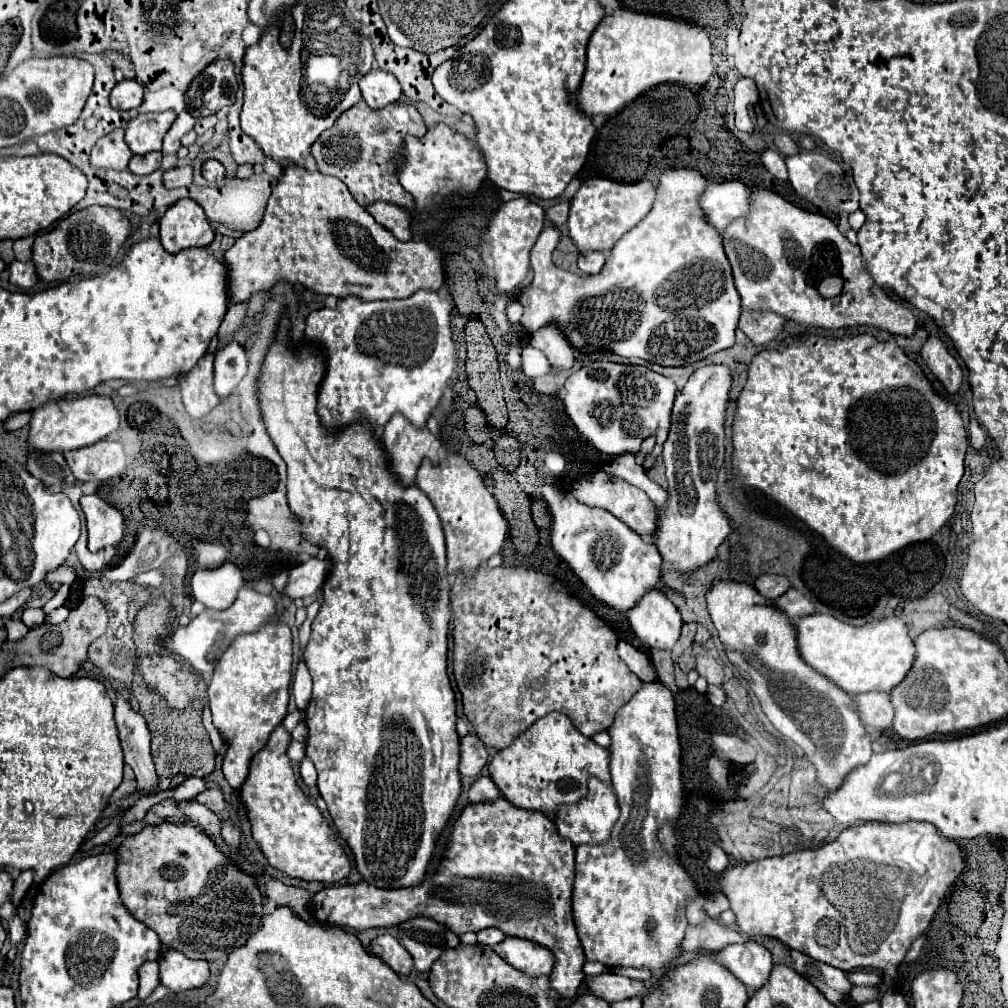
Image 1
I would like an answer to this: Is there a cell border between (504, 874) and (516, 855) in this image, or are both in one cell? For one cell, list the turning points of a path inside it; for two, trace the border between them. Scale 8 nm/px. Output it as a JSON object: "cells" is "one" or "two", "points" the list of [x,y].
{"cells":"one","points":[[511,857]]}

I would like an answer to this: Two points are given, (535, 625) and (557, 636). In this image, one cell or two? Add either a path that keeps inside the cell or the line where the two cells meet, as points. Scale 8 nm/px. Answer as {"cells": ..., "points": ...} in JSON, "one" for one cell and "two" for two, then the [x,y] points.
{"cells":"one","points":[[542,621]]}

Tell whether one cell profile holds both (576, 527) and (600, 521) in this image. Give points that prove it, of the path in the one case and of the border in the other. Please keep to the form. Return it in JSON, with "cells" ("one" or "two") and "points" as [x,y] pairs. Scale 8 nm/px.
{"cells":"one","points":[[586,515]]}

